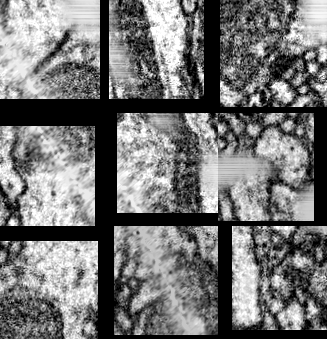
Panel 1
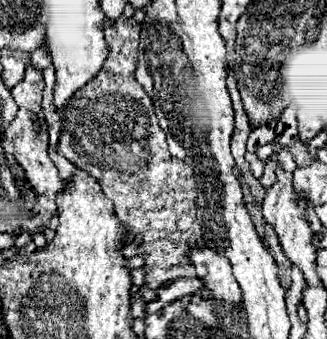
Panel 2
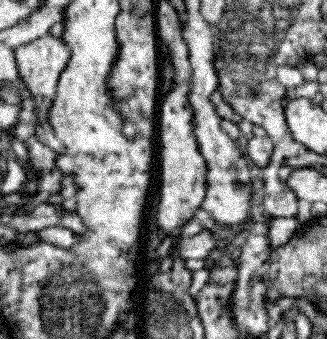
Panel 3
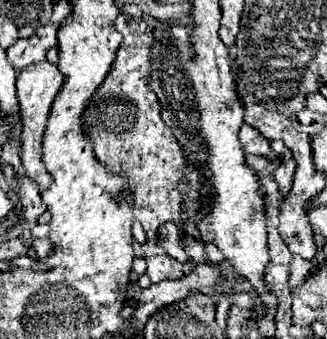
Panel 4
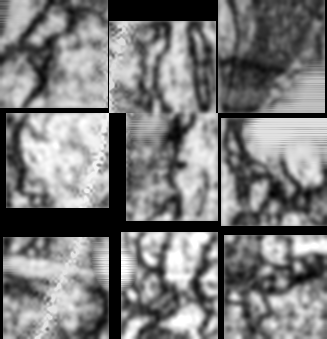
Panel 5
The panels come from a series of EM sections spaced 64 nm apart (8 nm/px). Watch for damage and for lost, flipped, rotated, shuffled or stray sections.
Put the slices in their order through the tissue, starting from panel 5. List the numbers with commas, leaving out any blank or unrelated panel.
5, 3, 4, 1, 2

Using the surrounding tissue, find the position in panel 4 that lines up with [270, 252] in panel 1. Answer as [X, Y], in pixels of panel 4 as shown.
[290, 280]

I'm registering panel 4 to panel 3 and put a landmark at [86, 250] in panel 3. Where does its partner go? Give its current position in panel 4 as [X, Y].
[68, 273]

